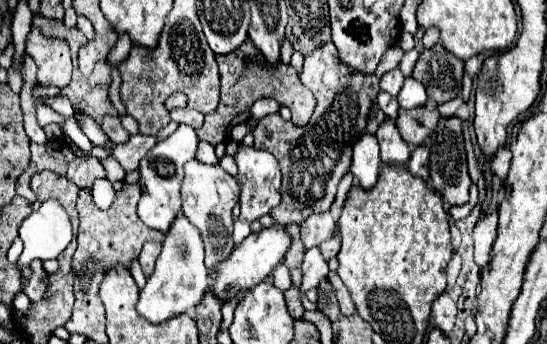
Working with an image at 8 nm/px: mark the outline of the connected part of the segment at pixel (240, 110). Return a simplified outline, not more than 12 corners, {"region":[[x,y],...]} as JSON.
{"region":[[249,38],[217,56],[221,102],[199,140],[225,142],[259,98],[291,108],[297,126],[315,96],[297,70],[269,64]]}

